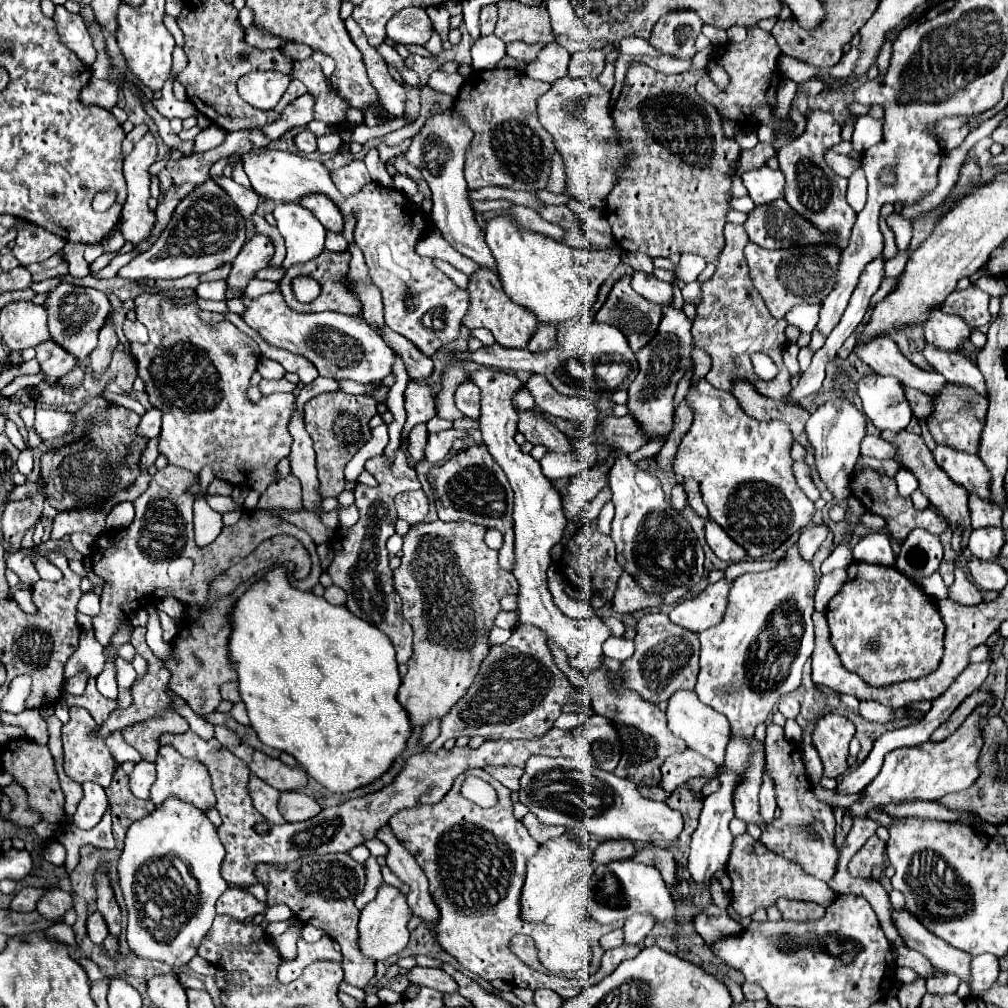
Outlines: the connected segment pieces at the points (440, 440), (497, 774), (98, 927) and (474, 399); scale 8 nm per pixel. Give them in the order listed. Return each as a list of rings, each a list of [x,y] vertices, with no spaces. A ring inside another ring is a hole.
[[[448,429],[448,431],[440,431],[440,433],[430,435],[426,451],[424,451],[424,459],[428,463],[440,463],[448,455],[448,451],[452,449],[452,441],[462,439],[462,437],[464,437],[464,433],[456,431],[456,429]]]
[[[488,767],[486,771],[510,791],[518,791],[518,779],[524,773],[522,767]]]
[[[96,911],[94,915],[90,915],[90,917],[88,917],[88,923],[86,923],[86,927],[88,927],[90,939],[92,939],[96,945],[102,945],[102,943],[104,943],[104,939],[110,935],[110,931],[108,931],[108,925],[106,925],[104,917],[102,917],[98,911]]]
[[[466,381],[456,389],[456,407],[470,419],[480,417],[480,389],[472,381]]]

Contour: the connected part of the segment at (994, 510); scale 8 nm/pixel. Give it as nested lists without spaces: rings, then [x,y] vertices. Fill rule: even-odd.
[[[970,495],[970,519],[972,519],[972,529],[1000,525],[1002,509],[992,501],[984,501],[978,495]]]

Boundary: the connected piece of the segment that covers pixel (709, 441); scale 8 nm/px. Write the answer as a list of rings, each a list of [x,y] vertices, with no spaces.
[[[700,379],[694,387],[690,387],[686,399],[692,403],[694,421],[678,445],[674,471],[700,483],[710,519],[716,521],[728,533],[728,537],[742,545],[752,559],[760,559],[762,555],[776,551],[788,537],[812,525],[816,507],[796,483],[792,471],[794,459],[790,457],[794,439],[788,425],[782,421],[758,421],[746,415],[730,391],[716,389],[706,379]]]

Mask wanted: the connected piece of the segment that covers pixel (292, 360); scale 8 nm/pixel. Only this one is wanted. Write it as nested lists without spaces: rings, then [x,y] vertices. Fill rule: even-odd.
[[[202,310],[200,313],[201,319],[205,321],[221,321],[222,319],[229,320],[231,323],[236,325],[238,329],[242,329],[246,335],[250,335],[250,339],[254,339],[256,343],[258,343],[258,347],[260,347],[260,353],[264,355],[264,357],[268,357],[268,359],[274,359],[274,361],[278,361],[286,371],[292,371],[292,373],[296,373],[298,377],[300,377],[300,381],[302,383],[310,383],[310,381],[314,381],[316,377],[318,377],[318,371],[314,369],[314,365],[306,359],[306,357],[300,357],[300,355],[294,355],[294,353],[290,353],[290,351],[286,351],[286,349],[278,349],[278,347],[270,347],[254,329],[250,329],[242,318],[235,313],[228,313],[226,315],[222,315],[215,312],[209,312]]]

